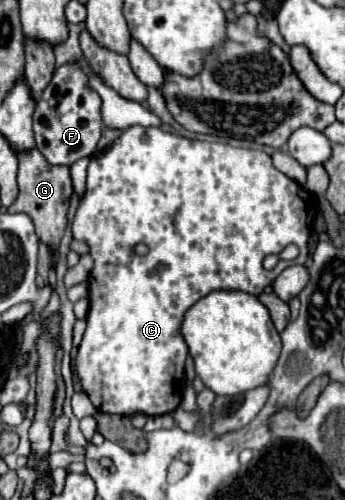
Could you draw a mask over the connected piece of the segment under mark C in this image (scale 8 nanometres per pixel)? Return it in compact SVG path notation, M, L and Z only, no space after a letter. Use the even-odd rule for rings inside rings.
M129 127L117 137L105 151L97 153L91 157L89 167L87 167L87 183L85 183L85 193L79 199L75 217L73 217L73 239L87 243L89 255L93 257L93 269L89 273L89 313L87 313L87 329L83 335L83 341L79 345L77 353L77 375L81 379L81 385L85 393L89 395L91 403L105 413L113 415L135 415L135 413L145 413L145 415L165 415L171 413L179 407L181 395L183 395L183 365L187 359L187 347L185 341L179 335L179 325L185 315L185 311L197 303L197 299L205 297L211 291L217 289L231 289L231 291L245 291L251 295L261 295L261 291L275 281L275 277L291 265L303 265L307 261L307 243L309 243L309 233L313 227L313 217L317 213L315 197L301 187L297 181L289 179L285 173L275 169L271 157L265 151L257 149L245 149L245 147L231 147L225 143L209 143L209 141L195 141L187 137L179 137L171 131L165 131L161 127ZM139 243L147 245L147 255L137 255L135 247ZM287 245L297 245L299 247L299 257L293 261L279 261L275 269L267 271L263 269L263 259L265 255L273 253L279 255Z

